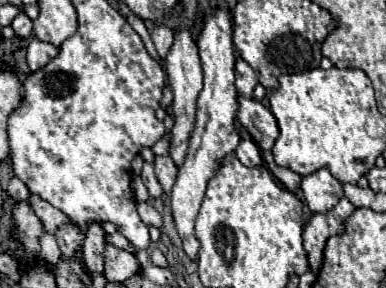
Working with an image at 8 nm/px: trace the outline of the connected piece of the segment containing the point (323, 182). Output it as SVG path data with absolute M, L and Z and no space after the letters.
M326 168L304 176L302 192L304 192L306 206L314 214L324 214L332 210L338 204L338 200L344 196L342 184Z

